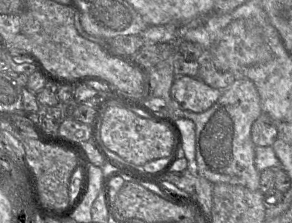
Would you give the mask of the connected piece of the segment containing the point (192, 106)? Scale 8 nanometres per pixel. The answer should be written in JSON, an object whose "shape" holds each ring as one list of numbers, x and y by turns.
{"shape":[[178,76,170,94,182,109,202,113,217,102,222,90,207,85,198,77]]}

